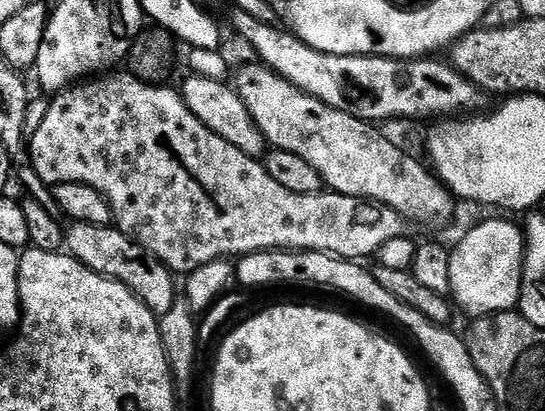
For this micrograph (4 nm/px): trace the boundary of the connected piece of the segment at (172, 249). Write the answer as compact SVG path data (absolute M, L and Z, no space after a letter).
M113 72L111 75L101 76L99 79L88 79L83 83L73 84L71 87L57 92L56 97L48 105L36 134L32 137L32 165L41 182L49 186L60 184L62 181L77 181L83 185L94 186L104 194L114 221L125 233L136 238L140 244L145 245L152 254L164 262L173 274L187 275L194 272L211 261L228 259L235 255L247 255L261 251L313 251L316 253L330 253L334 257L343 257L345 261L359 262L360 257L377 256L381 246L390 239L401 236L405 232L405 218L401 213L377 201L369 201L367 197L355 197L345 193L321 191L318 193L295 193L282 183L278 183L269 175L267 168L257 158L248 157L236 145L230 144L217 130L209 129L200 118L192 114L188 102L179 92L172 89L163 89L162 84L143 80L139 76L131 77L128 73Z

